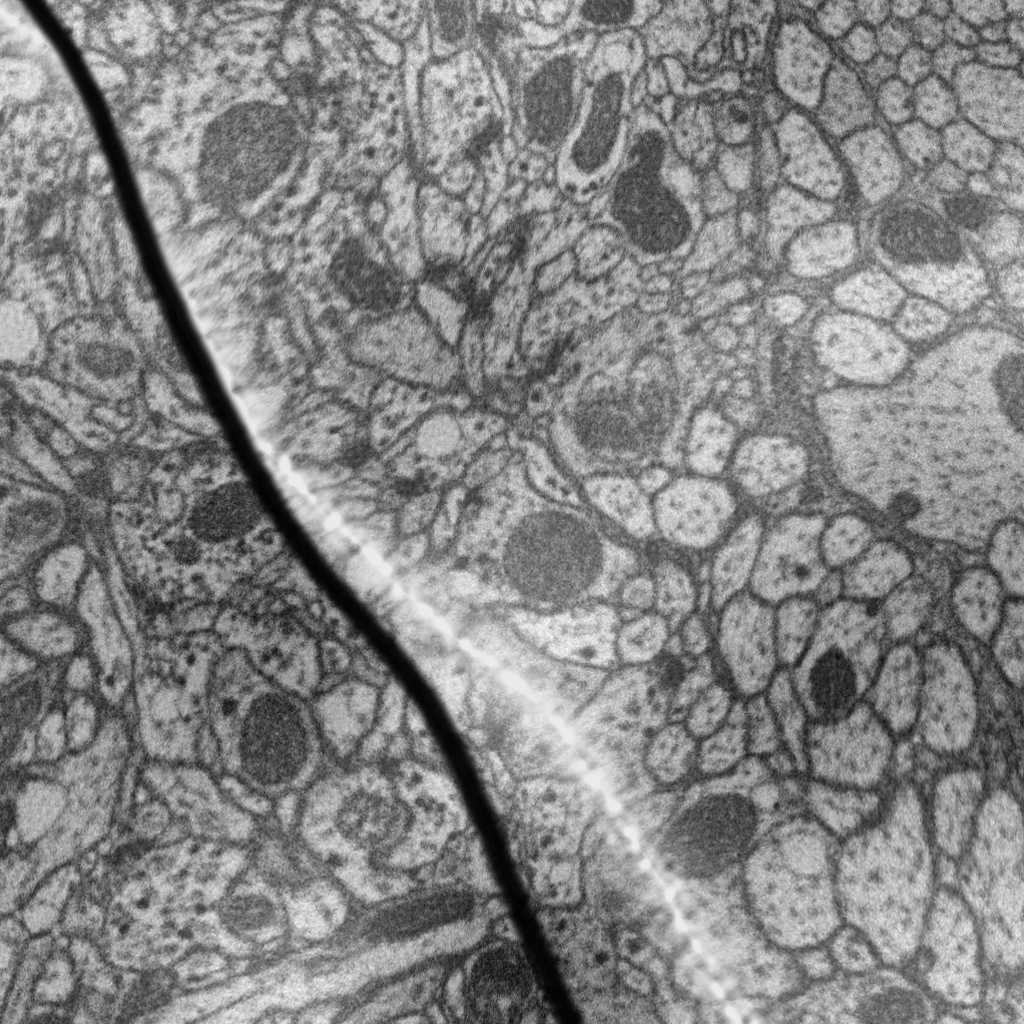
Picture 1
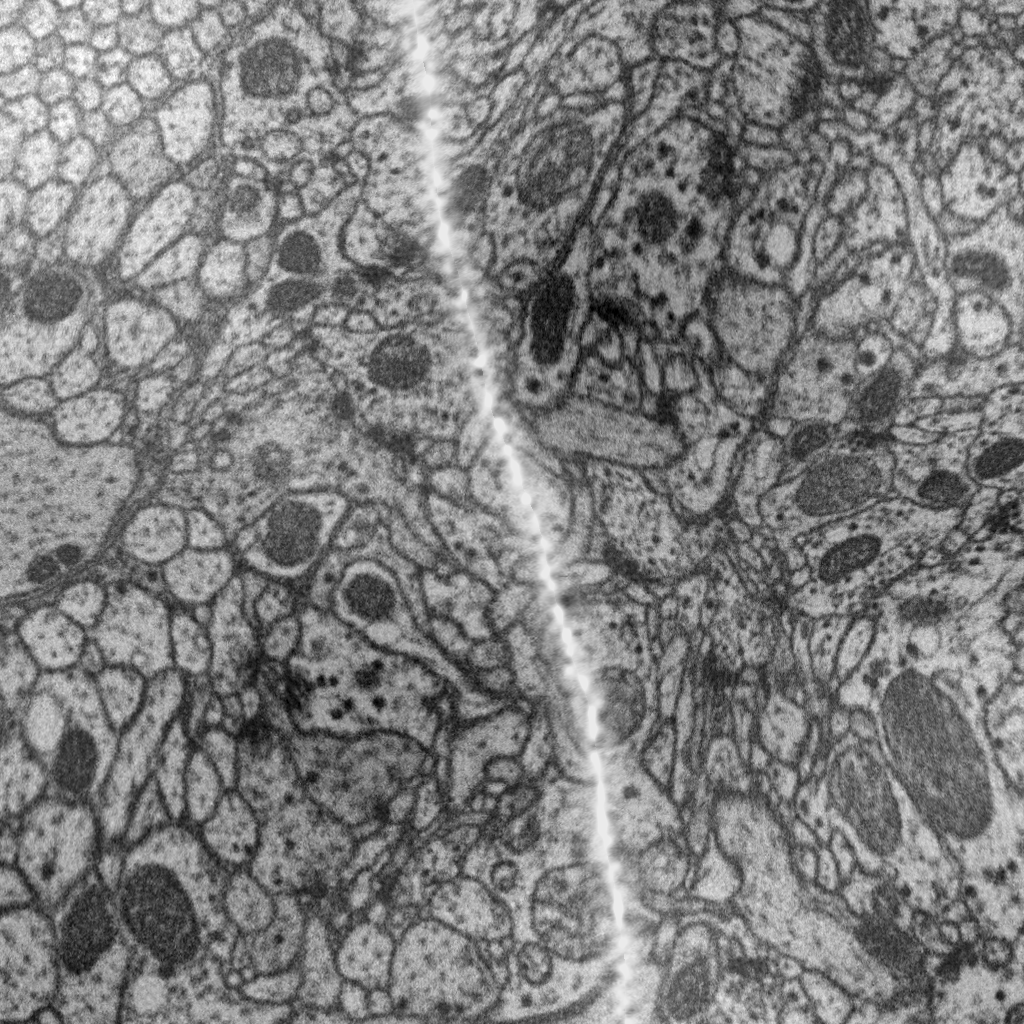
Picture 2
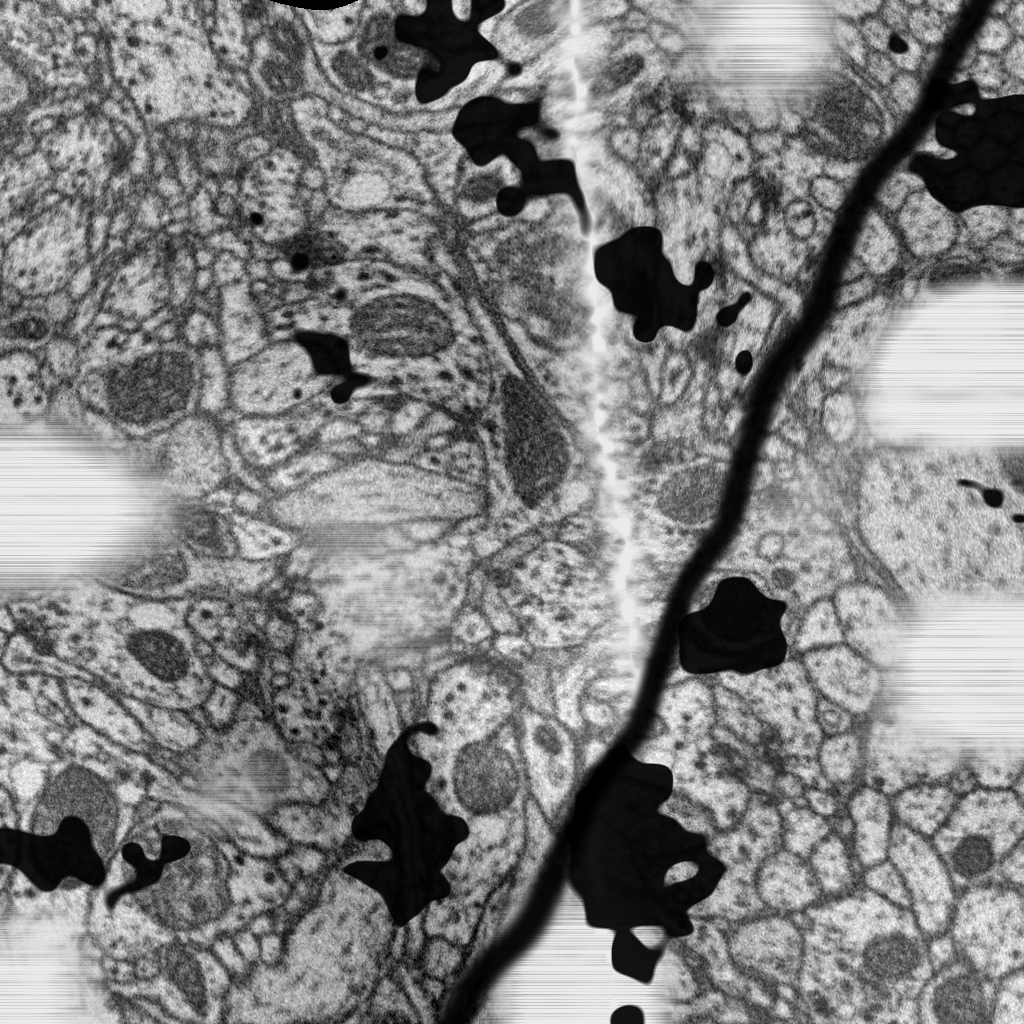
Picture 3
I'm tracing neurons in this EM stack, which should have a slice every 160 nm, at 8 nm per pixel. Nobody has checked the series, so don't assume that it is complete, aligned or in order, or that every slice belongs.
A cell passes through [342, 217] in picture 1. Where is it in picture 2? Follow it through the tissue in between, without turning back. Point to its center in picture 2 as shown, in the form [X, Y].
[623, 388]

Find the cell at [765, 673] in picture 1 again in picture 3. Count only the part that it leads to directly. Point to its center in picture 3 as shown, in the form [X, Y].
[913, 854]

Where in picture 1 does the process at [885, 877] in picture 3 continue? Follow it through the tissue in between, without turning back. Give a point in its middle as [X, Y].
[765, 736]

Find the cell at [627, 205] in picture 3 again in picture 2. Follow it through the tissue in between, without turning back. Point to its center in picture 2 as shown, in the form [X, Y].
[505, 91]

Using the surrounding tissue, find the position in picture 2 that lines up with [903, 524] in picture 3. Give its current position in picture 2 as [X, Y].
[103, 479]

